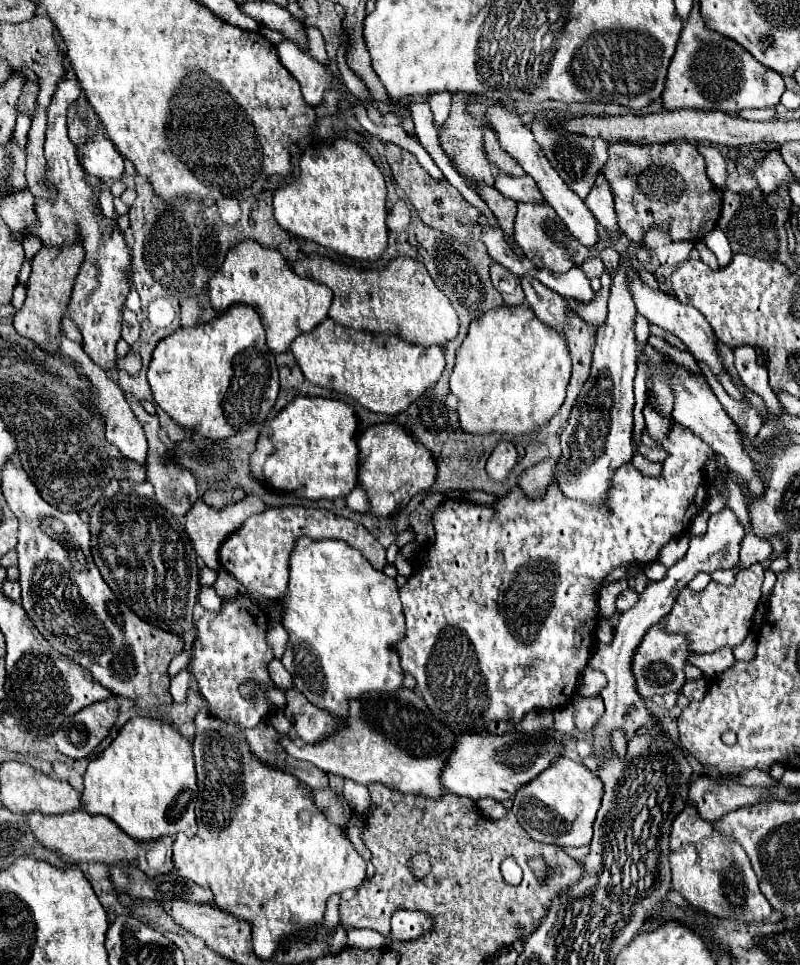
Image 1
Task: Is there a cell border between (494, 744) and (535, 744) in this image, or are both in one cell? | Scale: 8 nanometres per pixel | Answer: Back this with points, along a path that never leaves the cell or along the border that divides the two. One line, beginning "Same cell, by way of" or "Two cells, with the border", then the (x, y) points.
Same cell, by way of (515, 739)

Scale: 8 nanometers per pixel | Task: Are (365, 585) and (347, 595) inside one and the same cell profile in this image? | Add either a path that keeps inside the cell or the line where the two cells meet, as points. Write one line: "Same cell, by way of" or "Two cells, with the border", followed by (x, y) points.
Same cell, by way of (345, 589)

